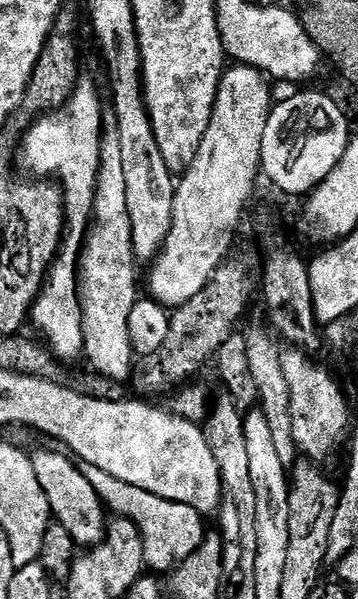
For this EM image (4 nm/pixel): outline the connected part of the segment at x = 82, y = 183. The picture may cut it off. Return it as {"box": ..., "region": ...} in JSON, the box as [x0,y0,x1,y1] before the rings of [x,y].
{"box":[18,77,105,361],"region":[[[87,77],[81,78],[72,91],[72,96],[63,107],[55,111],[41,114],[29,126],[22,136],[18,147],[18,163],[25,167],[32,177],[51,177],[58,181],[58,186],[64,193],[64,218],[66,230],[62,236],[62,246],[46,272],[39,295],[36,296],[30,312],[30,323],[40,330],[39,338],[43,340],[49,351],[61,361],[80,359],[84,354],[84,334],[82,333],[82,309],[80,308],[80,293],[78,290],[78,264],[84,240],[92,221],[92,206],[96,196],[96,182],[100,172],[100,140],[105,134],[104,111],[100,108],[100,95],[96,87]]]}

